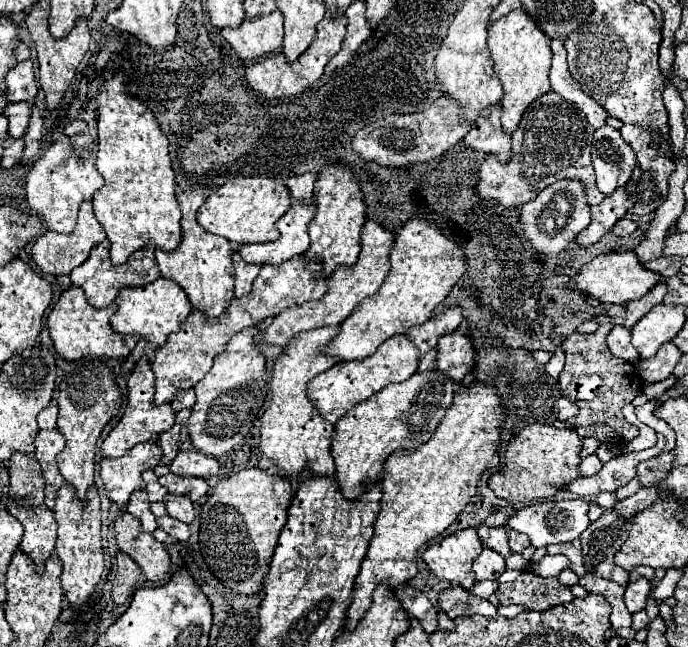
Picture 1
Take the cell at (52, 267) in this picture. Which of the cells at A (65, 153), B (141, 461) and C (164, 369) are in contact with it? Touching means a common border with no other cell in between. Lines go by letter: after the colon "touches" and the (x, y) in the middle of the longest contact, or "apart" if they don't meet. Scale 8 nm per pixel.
A: touches (75, 223)
B: apart
C: apart

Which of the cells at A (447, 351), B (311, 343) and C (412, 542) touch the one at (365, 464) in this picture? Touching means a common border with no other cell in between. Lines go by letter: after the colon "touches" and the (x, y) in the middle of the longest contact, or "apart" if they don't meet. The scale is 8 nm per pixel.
A: touches (446, 375)
B: touches (330, 450)
C: touches (421, 445)

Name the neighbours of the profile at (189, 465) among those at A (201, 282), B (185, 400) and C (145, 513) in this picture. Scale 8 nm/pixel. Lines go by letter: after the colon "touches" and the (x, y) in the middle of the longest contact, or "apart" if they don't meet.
A: apart
B: apart
C: apart

